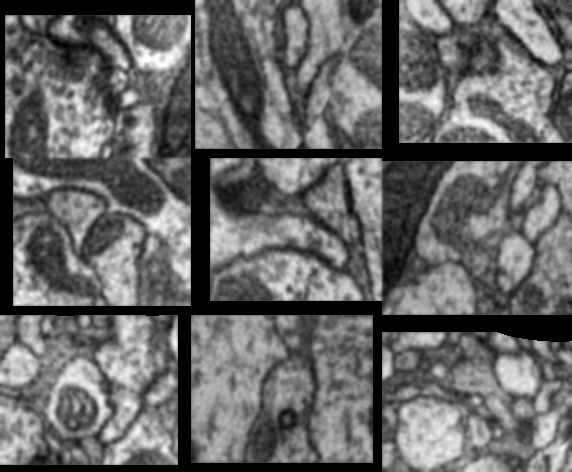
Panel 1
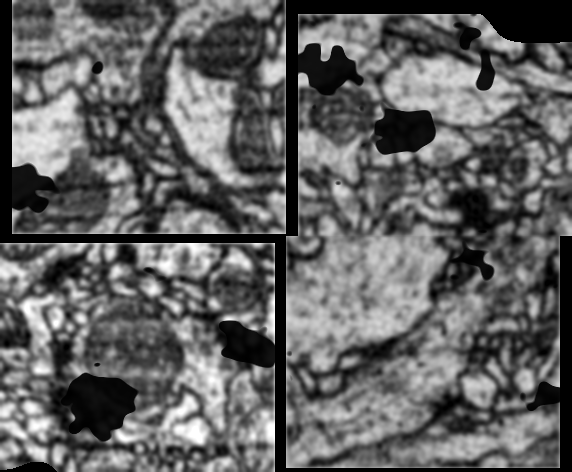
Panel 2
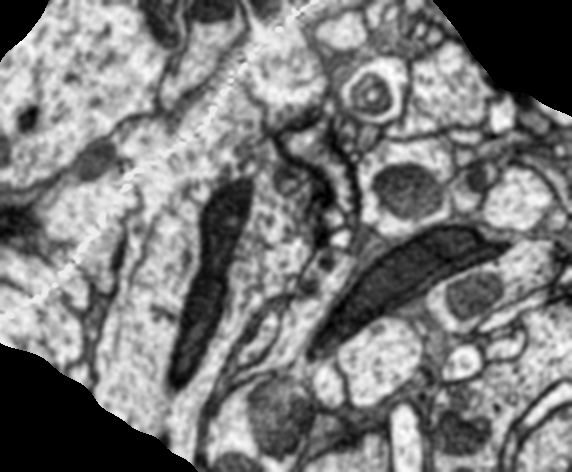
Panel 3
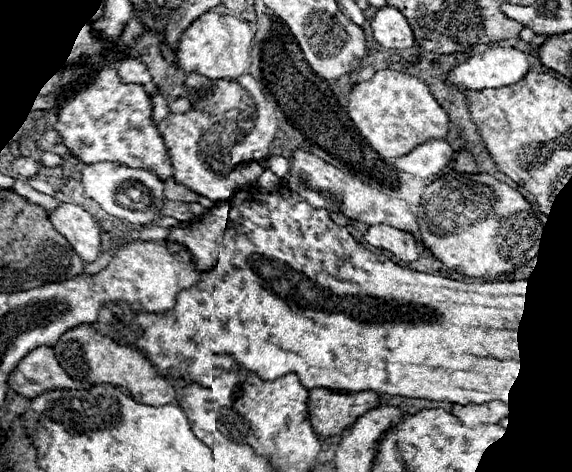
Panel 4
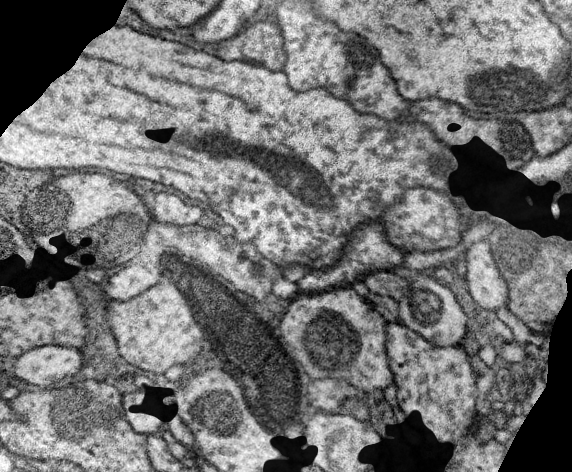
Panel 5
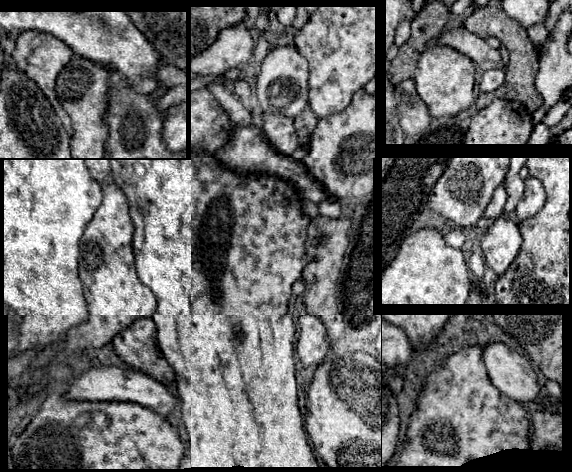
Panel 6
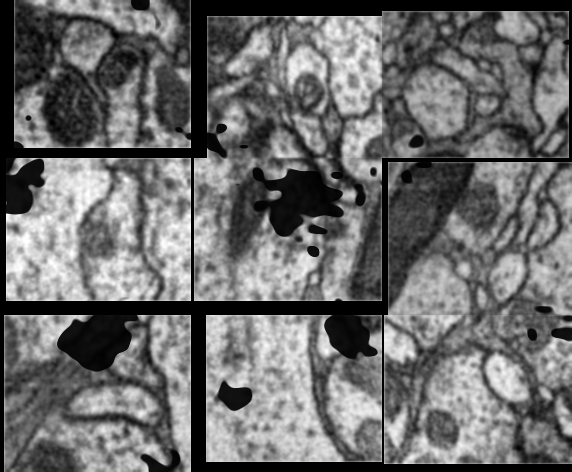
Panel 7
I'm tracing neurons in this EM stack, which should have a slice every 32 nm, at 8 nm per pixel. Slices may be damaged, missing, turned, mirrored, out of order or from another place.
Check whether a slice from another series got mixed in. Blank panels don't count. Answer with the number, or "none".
2

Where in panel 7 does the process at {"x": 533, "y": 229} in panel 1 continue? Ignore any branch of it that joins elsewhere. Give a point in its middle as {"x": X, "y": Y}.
{"x": 548, "y": 224}

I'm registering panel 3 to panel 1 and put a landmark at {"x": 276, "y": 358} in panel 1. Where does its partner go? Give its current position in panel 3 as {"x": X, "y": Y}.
{"x": 145, "y": 111}

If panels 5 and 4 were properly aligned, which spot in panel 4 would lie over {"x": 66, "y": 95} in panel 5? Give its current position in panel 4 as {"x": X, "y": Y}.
{"x": 510, "y": 340}

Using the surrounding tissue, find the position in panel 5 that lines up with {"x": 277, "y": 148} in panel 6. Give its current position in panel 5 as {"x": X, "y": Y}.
{"x": 374, "y": 276}

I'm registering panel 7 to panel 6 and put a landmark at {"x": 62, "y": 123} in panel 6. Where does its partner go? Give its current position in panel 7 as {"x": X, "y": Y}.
{"x": 101, "y": 106}

